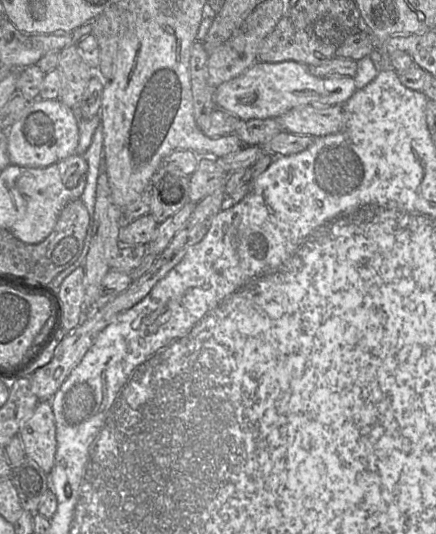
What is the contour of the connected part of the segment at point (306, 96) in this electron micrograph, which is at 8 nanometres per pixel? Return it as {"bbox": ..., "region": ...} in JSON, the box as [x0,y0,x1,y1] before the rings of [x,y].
{"bbox":[214,61,355,119],"region":[[[295,61],[255,62],[241,75],[222,83],[214,89],[217,108],[232,113],[239,119],[278,118],[301,105],[344,105],[355,93],[352,77],[320,78],[310,73],[309,67]]]}

